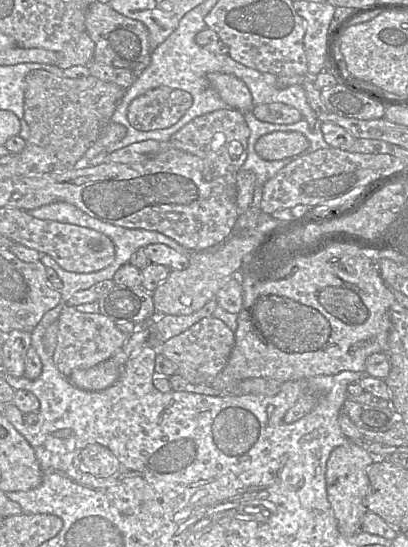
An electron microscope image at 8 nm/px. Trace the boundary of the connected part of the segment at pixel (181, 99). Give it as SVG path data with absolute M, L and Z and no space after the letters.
M160 86L136 97L129 105L127 119L138 131L153 131L174 125L192 105L192 96L183 90Z

